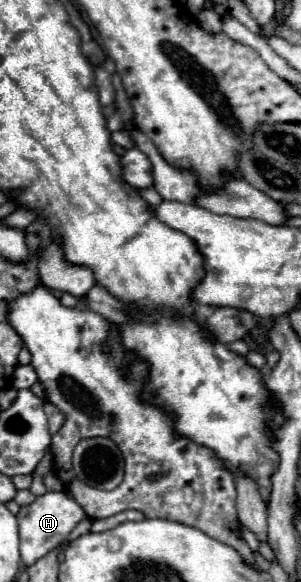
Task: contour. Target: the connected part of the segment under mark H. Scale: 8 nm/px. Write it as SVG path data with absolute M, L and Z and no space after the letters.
M46 492L44 496L38 496L32 504L22 506L16 516L18 526L20 526L22 562L26 566L32 566L38 558L48 554L50 550L54 550L56 546L60 546L84 516L86 516L86 512L66 492Z

